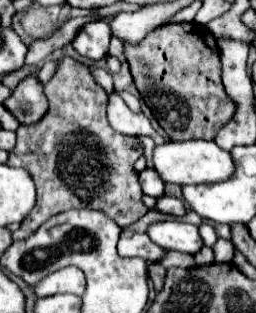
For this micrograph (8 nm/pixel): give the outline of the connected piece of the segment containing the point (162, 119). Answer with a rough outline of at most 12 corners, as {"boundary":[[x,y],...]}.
{"boundary":[[164,24],[124,42],[170,140],[214,140],[234,100],[214,36]]}

